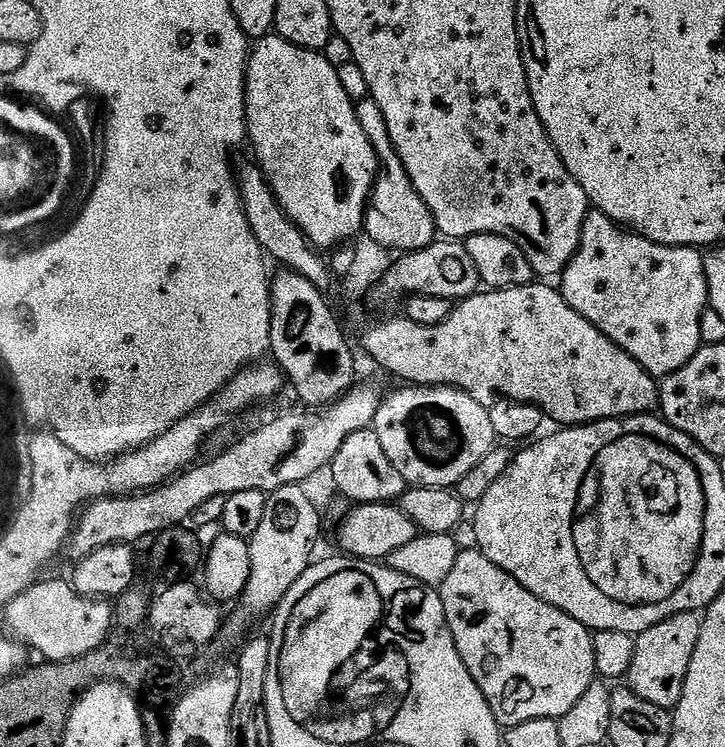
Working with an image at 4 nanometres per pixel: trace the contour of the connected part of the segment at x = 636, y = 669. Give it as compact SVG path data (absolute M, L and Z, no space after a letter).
M694 612L674 614L658 622L658 626L650 626L650 630L636 636L634 660L630 662L626 684L634 694L638 694L638 698L654 702L654 706L675 710L686 686L686 674L690 670L690 658L694 658L694 646L698 646L700 621L701 617Z

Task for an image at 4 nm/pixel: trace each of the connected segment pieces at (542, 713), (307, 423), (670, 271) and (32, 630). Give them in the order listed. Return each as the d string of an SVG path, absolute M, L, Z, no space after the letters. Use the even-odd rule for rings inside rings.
M479 550L460 551L438 591L454 646L458 646L458 654L462 662L466 662L466 670L470 670L470 678L478 682L478 690L482 690L490 710L494 710L501 729L507 730L534 718L559 720L597 679L590 629L570 618L570 614L542 602L542 598L534 598L530 590L510 578L506 570L494 566Z
M359 384L349 388L339 400L327 405L321 411L324 412L321 416L316 413L319 412L316 410L300 410L304 412L292 412L289 416L280 416L277 420L262 425L257 432L242 437L237 444L230 445L225 452L220 452L217 456L210 457L209 460L201 459L181 472L179 476L173 476L168 483L161 484L158 488L131 496L105 496L92 501L81 511L73 527L66 545L66 556L69 556L69 561L75 562L86 558L94 550L102 550L102 546L111 544L139 545L139 540L144 540L147 536L155 538L166 530L181 527L185 521L192 517L194 510L198 510L198 506L202 506L202 502L210 502L210 498L230 497L234 494L242 494L242 490L258 490L267 494L282 486L303 485L304 480L310 479L315 472L320 472L323 468L325 471L331 465L348 435L369 427L375 421L380 409L381 393L376 393L368 384Z
M590 210L582 222L578 250L558 277L558 291L571 308L586 318L586 322L602 330L610 342L626 350L626 354L630 354L630 358L651 376L663 378L682 370L682 366L686 366L702 347L700 323L704 320L704 308L706 312L709 307L708 287L704 256L695 248L656 244L615 224L606 214Z
M41 579L31 584L18 598L14 598L2 610L7 635L13 641L34 651L48 662L73 660L98 650L107 644L112 632L114 608L107 600L95 600L78 594L71 583L64 580ZM112 632L112 633L111 633Z

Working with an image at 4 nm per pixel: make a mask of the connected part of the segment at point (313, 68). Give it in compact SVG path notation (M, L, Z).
M269 34L255 41L244 72L244 109L251 155L260 165L282 210L286 210L309 245L317 250L335 249L363 229L364 211L368 208L378 167L374 146L370 146L370 138L366 138L366 130L358 122L356 104L342 90L342 82L338 82L336 69L323 51L311 52L309 48L294 46L281 36Z

